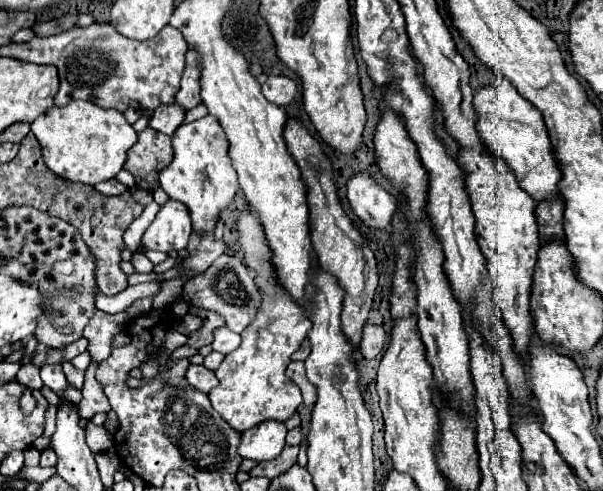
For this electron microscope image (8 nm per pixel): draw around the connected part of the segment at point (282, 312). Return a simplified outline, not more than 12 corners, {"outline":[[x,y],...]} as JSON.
{"outline":[[252,209],[234,249],[262,305],[216,369],[212,407],[236,431],[286,421],[302,393],[286,377],[310,329],[276,281]]}

